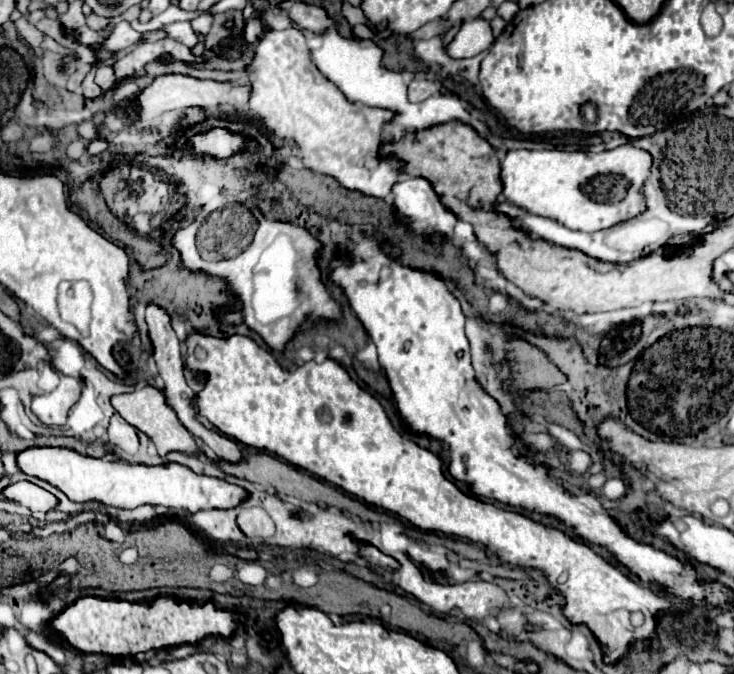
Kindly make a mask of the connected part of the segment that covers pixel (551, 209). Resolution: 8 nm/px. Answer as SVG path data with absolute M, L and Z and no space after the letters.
M619 146L599 154L557 147L509 150L501 162L503 196L531 214L555 218L567 228L595 232L643 212L639 194L649 176L651 156L635 146Z

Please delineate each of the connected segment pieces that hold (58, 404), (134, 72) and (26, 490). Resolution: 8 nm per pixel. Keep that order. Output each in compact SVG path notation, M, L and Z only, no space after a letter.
M61 376L61 382L53 392L31 398L31 410L45 426L63 426L69 408L79 400L79 396L81 384L75 378Z
M139 44L135 50L131 50L127 56L123 56L113 68L115 68L115 74L119 80L125 80L125 78L133 78L133 76L139 76L145 66L149 62L155 60L155 52L153 52L153 44Z
M19 480L19 482L13 482L7 488L3 488L1 498L27 508L31 514L35 514L35 512L49 514L59 504L59 500L51 492L39 488L33 482L27 482L27 480Z

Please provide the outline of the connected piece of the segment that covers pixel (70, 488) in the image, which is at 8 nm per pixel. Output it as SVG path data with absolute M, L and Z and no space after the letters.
M29 448L17 454L17 466L29 476L37 476L57 486L73 502L97 500L105 506L115 506L115 508L137 508L143 504L153 504L153 506L177 508L187 512L199 512L205 508L229 510L229 508L237 508L249 498L249 492L241 486L203 474L199 476L191 468L175 462L161 466L147 466L147 464L127 464L123 460L91 458L67 448Z

